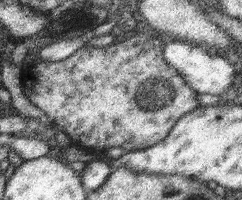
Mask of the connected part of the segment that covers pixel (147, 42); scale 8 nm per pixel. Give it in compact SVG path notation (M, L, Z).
M153 31L148 35L140 33L130 39L121 39L117 43L112 44L104 48L94 48L91 46L82 46L76 52L74 52L68 59L62 61L47 61L41 60L41 62L29 66L22 74L22 86L25 97L35 105L39 107L45 115L48 115L48 119L56 123L66 135L70 138L71 142L74 142L78 147L89 151L89 153L99 153L111 149L111 147L122 147L127 152L134 152L137 150L144 150L148 147L154 146L167 137L167 134L175 127L175 123L179 121L185 114L191 113L195 108L200 105L196 100L196 93L194 89L191 89L186 84L186 79L182 78L182 75L178 71L171 67L166 62L165 58L165 43L171 41L169 37L158 37Z

